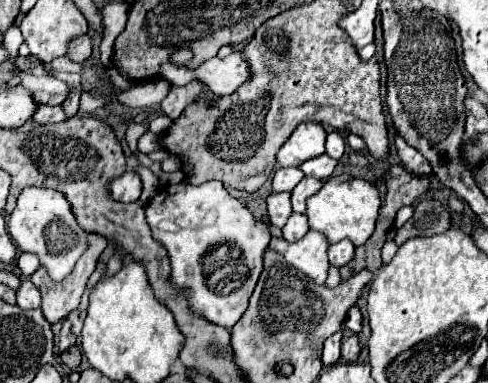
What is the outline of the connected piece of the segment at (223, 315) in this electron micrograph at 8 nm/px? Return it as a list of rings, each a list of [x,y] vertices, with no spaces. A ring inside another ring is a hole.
[[[204,182],[200,186],[192,184],[168,184],[164,186],[146,206],[146,218],[154,240],[162,244],[170,258],[170,282],[186,290],[188,308],[194,316],[202,316],[212,324],[232,328],[248,308],[248,300],[254,292],[254,286],[262,272],[262,256],[270,244],[270,228],[264,222],[254,220],[250,210],[228,194],[228,190],[220,182]],[[218,242],[234,242],[242,248],[242,260],[246,260],[246,268],[250,268],[250,276],[246,276],[246,284],[238,288],[238,292],[226,292],[226,296],[218,296],[218,290],[210,292],[206,288],[206,276],[202,272],[202,256]]]

